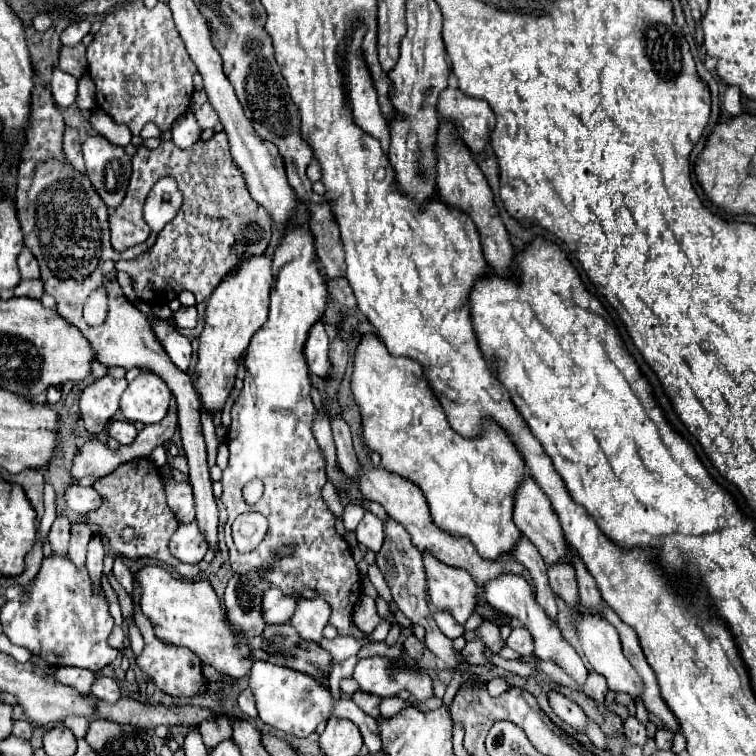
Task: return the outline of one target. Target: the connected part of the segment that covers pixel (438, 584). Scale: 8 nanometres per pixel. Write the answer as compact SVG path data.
M422 554L424 560L424 572L426 572L426 588L430 602L438 608L450 608L452 616L464 624L468 616L474 612L474 606L478 602L478 590L474 580L466 570L450 568L434 554Z

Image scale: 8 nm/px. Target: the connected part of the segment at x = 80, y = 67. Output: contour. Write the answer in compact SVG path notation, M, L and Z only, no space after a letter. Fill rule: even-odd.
M82 44L78 46L62 46L58 56L58 68L62 72L72 74L76 80L80 80L86 74L86 48Z

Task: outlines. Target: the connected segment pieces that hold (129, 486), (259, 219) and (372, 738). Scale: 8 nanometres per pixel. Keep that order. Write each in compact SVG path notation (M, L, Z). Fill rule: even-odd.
M136 458L126 464L122 464L118 470L114 470L110 476L100 478L92 484L92 488L102 496L102 506L94 512L88 512L80 516L80 522L88 524L94 530L94 536L108 538L108 544L116 556L124 558L154 558L168 566L172 566L182 578L194 578L200 570L198 564L182 564L174 560L174 556L168 550L170 536L178 528L178 520L174 512L166 504L166 492L160 478L160 470L150 458ZM124 526L132 526L136 536L130 544L124 544L120 540L120 532Z
M218 132L206 142L198 140L188 150L178 150L172 140L160 142L160 146L162 148L156 150L138 146L132 156L132 178L126 198L110 216L112 248L126 250L144 240L142 206L150 188L162 176L172 176L186 200L176 218L158 234L156 244L134 260L120 260L116 270L126 272L132 278L134 292L140 300L168 304L182 290L190 290L196 296L196 302L204 302L234 268L236 260L234 254L230 254L230 246L242 256L250 252L248 246L252 246L252 254L264 254L272 238L272 220L246 190L246 180L230 156L226 132Z
M256 660L250 672L250 690L254 692L260 720L276 730L304 738L312 734L320 722L338 716L338 718L352 720L360 728L364 744L370 752L380 752L380 736L378 736L376 720L366 712L362 712L352 700L334 700L330 694L330 686L322 684L316 678L310 678L308 674L298 674L298 670L290 670L286 666L278 666L266 660Z

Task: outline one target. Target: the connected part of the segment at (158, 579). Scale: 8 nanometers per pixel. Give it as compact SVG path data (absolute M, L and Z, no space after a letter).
M160 566L140 568L134 574L134 580L142 590L140 594L142 612L152 622L158 638L174 646L190 648L194 654L198 654L198 658L204 664L210 664L232 678L242 678L250 672L252 666L250 648L246 642L242 644L236 642L234 638L236 630L224 618L218 604L218 596L210 582L182 582Z

